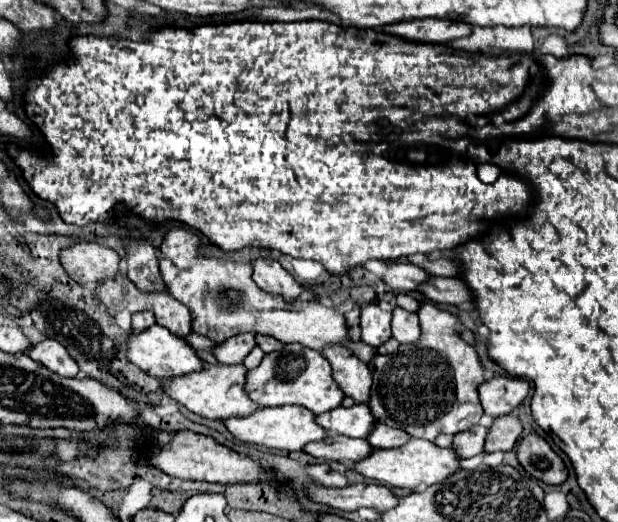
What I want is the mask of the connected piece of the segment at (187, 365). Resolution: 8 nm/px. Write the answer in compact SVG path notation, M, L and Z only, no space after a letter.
M152 325L140 333L130 333L128 343L126 343L126 357L138 369L146 371L148 375L156 379L188 375L202 367L202 359L196 355L196 351L192 351L192 347L184 343L184 339L172 335L166 327L160 327L160 325Z

